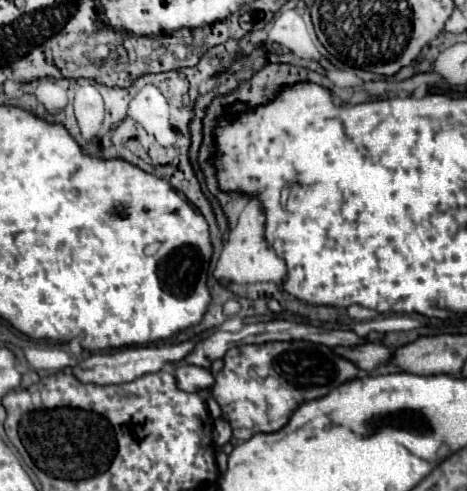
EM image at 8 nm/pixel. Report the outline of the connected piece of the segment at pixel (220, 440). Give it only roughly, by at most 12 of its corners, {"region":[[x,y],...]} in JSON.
{"region":[[214,422],[214,442],[224,446],[232,438],[230,424]]}

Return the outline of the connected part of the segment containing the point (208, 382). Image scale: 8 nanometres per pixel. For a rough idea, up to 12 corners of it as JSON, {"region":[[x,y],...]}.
{"region":[[180,364],[174,370],[180,388],[212,392],[210,368]]}

